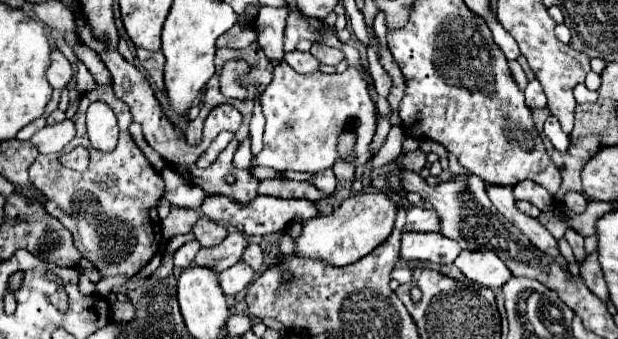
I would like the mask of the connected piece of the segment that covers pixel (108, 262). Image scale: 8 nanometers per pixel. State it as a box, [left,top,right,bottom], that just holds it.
[30,86,164,278]

